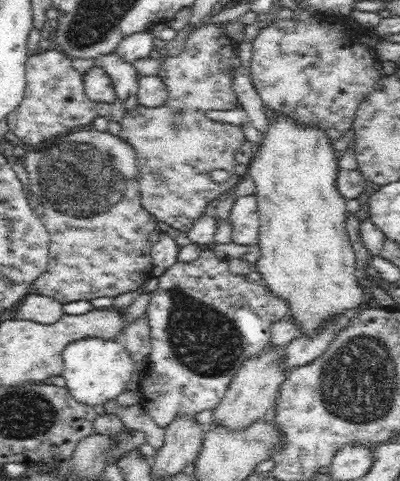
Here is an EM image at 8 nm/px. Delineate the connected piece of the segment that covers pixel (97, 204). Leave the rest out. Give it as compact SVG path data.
M83 129L54 137L47 147L27 153L25 169L29 173L30 190L39 199L33 210L51 233L49 265L33 285L37 294L49 295L63 304L91 301L97 297L117 297L141 288L152 276L149 233L157 229L157 220L141 203L140 167L135 149L127 141L107 131Z

